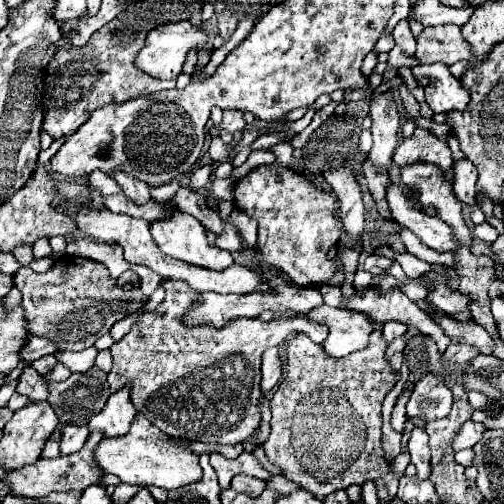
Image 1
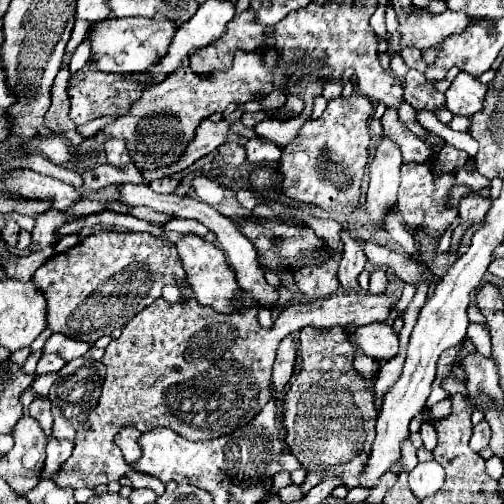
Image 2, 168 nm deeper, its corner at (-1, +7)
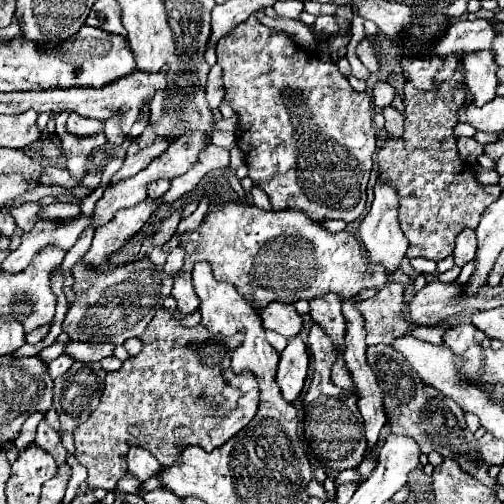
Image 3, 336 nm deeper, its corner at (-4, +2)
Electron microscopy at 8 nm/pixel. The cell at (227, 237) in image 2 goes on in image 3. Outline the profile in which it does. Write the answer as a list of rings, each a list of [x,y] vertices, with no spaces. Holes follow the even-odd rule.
[[[273,301],[271,305],[263,307],[259,311],[261,319],[263,319],[263,327],[265,329],[271,329],[271,331],[277,331],[279,335],[283,337],[293,337],[301,331],[301,315],[295,311],[293,305],[287,305],[287,303],[279,303],[279,301]]]

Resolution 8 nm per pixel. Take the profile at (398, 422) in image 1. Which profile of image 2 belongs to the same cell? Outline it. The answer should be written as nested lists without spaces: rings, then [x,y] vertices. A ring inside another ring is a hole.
[[[406,440],[406,442],[404,442],[404,452],[402,452],[402,468],[400,468],[398,476],[404,474],[404,472],[410,472],[416,464],[418,464],[418,460],[416,460],[416,450],[414,450],[414,446],[410,444],[410,440]]]

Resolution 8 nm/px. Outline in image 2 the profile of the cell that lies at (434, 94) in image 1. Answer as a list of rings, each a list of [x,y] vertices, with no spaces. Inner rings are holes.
[[[460,72],[446,92],[446,106],[454,116],[470,118],[482,110],[486,92],[488,92],[486,84],[482,84],[474,76]]]

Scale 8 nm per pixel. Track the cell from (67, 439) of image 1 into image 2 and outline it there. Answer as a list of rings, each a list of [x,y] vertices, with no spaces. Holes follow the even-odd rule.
[[[50,440],[48,442],[48,458],[46,458],[46,466],[44,466],[44,476],[50,478],[54,476],[62,464],[68,460],[74,444],[70,440]]]

